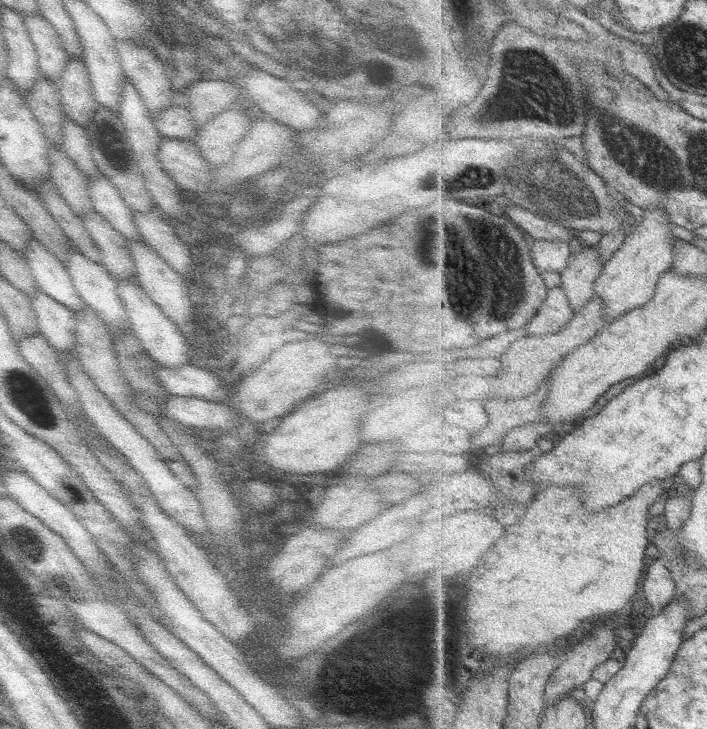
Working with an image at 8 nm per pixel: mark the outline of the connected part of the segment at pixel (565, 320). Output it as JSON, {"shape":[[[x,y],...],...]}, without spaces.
{"shape":[[[564,287],[549,289],[548,298],[530,322],[528,330],[532,334],[554,334],[566,326],[576,313],[570,295]]]}

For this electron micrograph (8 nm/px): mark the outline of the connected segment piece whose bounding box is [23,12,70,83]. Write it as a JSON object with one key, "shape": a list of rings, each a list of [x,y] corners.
{"shape":[[[37,12],[23,19],[38,55],[41,76],[57,83],[70,59],[61,36],[50,21]]]}

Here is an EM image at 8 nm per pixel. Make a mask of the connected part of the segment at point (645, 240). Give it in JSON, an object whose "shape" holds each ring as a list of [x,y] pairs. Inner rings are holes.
{"shape":[[[664,207],[647,208],[641,224],[626,236],[623,245],[604,265],[604,273],[595,287],[597,296],[602,297],[607,304],[607,317],[610,321],[648,304],[657,293],[657,284],[661,278],[673,269],[679,238],[672,233],[672,223],[669,212]]]}

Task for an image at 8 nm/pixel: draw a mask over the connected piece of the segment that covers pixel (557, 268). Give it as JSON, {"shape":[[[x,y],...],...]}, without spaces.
{"shape":[[[536,239],[533,244],[534,260],[544,276],[548,272],[562,273],[575,251],[574,246],[564,241]]]}

